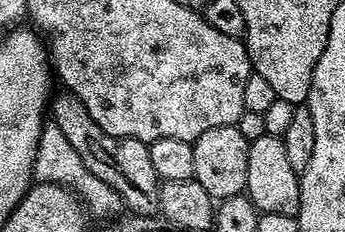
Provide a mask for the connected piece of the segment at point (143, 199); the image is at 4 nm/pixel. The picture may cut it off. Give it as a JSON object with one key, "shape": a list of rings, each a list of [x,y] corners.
{"shape":[[[70,92],[56,93],[49,106],[50,117],[53,125],[65,132],[65,140],[73,144],[77,156],[85,160],[85,168],[105,180],[117,196],[121,196],[124,207],[133,214],[154,215],[159,210],[159,187],[161,180],[157,176],[157,168],[153,168],[153,160],[149,160],[149,145],[136,138],[118,138],[109,136],[89,116],[85,104],[77,100],[77,96]]]}

